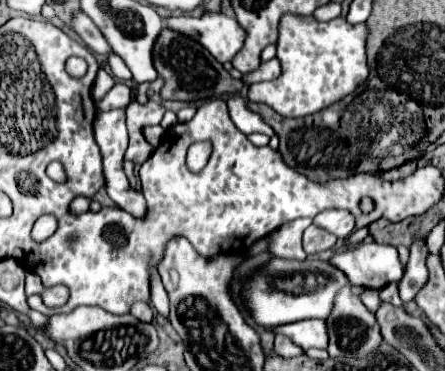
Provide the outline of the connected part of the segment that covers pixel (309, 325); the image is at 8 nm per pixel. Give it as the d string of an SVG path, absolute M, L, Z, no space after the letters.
M305 319L305 321L295 321L287 323L283 327L273 327L269 329L273 335L285 335L289 337L295 345L303 347L305 351L311 347L325 349L327 347L327 329L323 319Z

